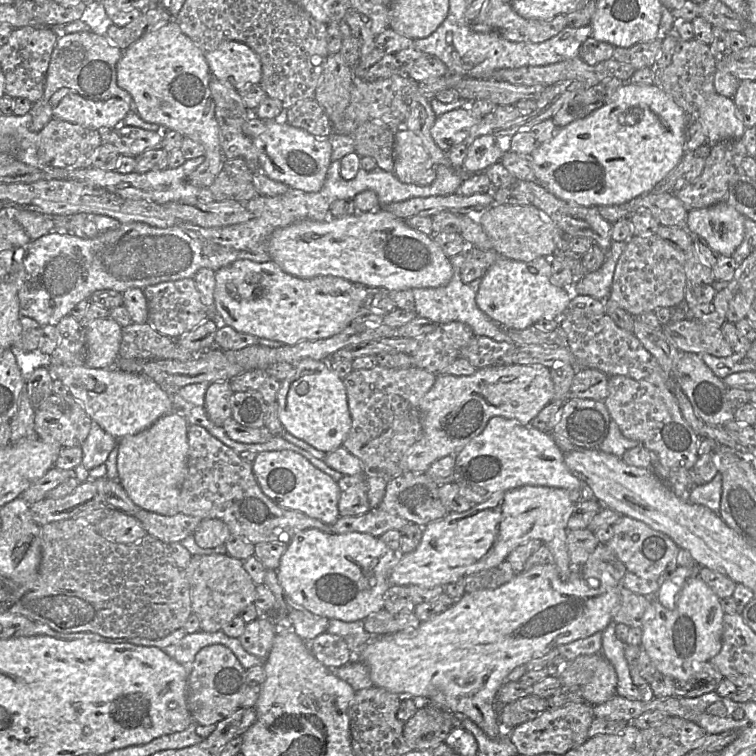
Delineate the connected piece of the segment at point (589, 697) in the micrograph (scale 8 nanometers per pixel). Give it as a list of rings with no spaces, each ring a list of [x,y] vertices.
[[[601,659],[590,680],[582,686],[583,700],[590,705],[602,704],[617,694],[617,674],[612,664]]]

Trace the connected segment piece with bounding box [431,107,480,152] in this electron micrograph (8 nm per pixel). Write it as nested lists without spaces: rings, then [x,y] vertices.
[[[463,107],[457,108],[437,116],[431,135],[436,144],[448,152],[453,146],[465,141],[471,127],[479,120]]]

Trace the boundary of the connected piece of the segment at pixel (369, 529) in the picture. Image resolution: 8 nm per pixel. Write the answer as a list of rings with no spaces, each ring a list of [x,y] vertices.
[[[373,508],[367,513],[358,516],[340,516],[339,519],[333,525],[329,525],[329,527],[332,533],[336,534],[359,532],[374,537],[381,537],[389,530],[401,531],[409,525],[409,523],[411,522],[402,517],[390,514],[379,508]]]

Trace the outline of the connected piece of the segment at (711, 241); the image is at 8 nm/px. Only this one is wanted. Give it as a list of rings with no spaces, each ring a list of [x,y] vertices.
[[[723,201],[688,211],[686,229],[720,255],[732,256],[744,239],[745,218]]]

